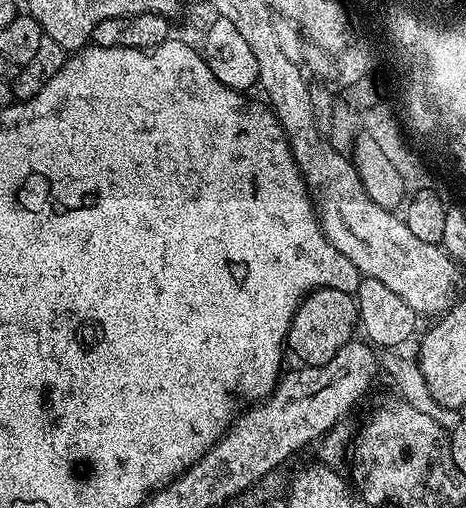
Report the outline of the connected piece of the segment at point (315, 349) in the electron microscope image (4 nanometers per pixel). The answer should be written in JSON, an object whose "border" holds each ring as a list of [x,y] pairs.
{"border":[[[321,287],[309,294],[299,305],[295,317],[289,326],[288,350],[298,360],[298,364],[307,367],[327,365],[343,345],[354,338],[353,330],[359,327],[357,300],[348,291]]]}

